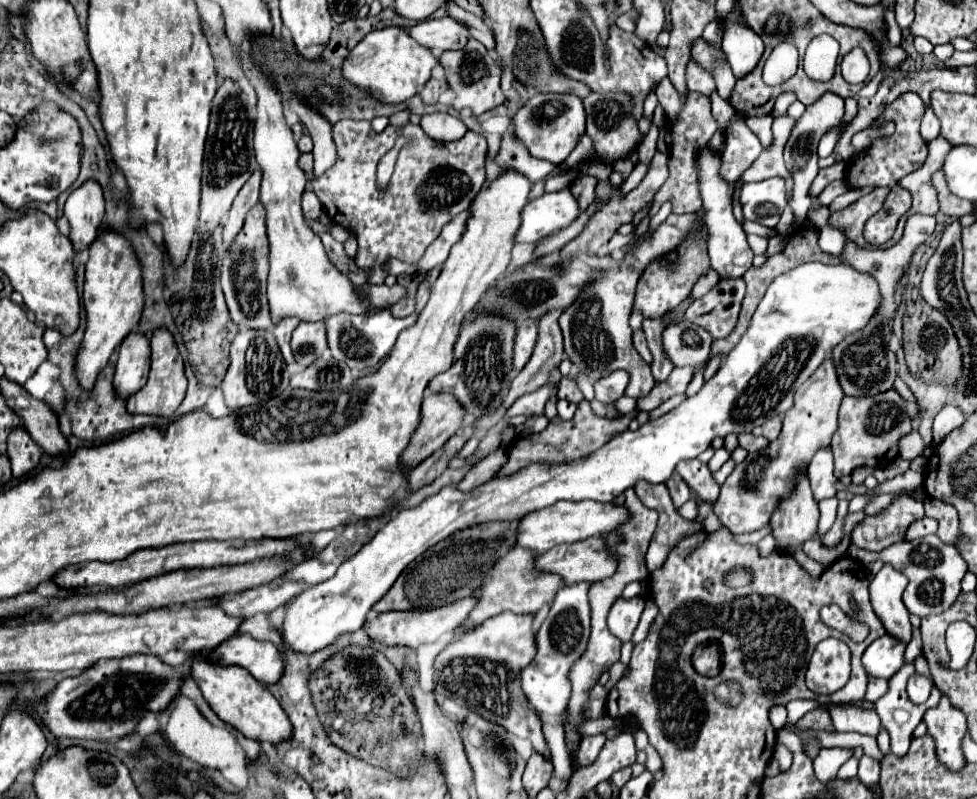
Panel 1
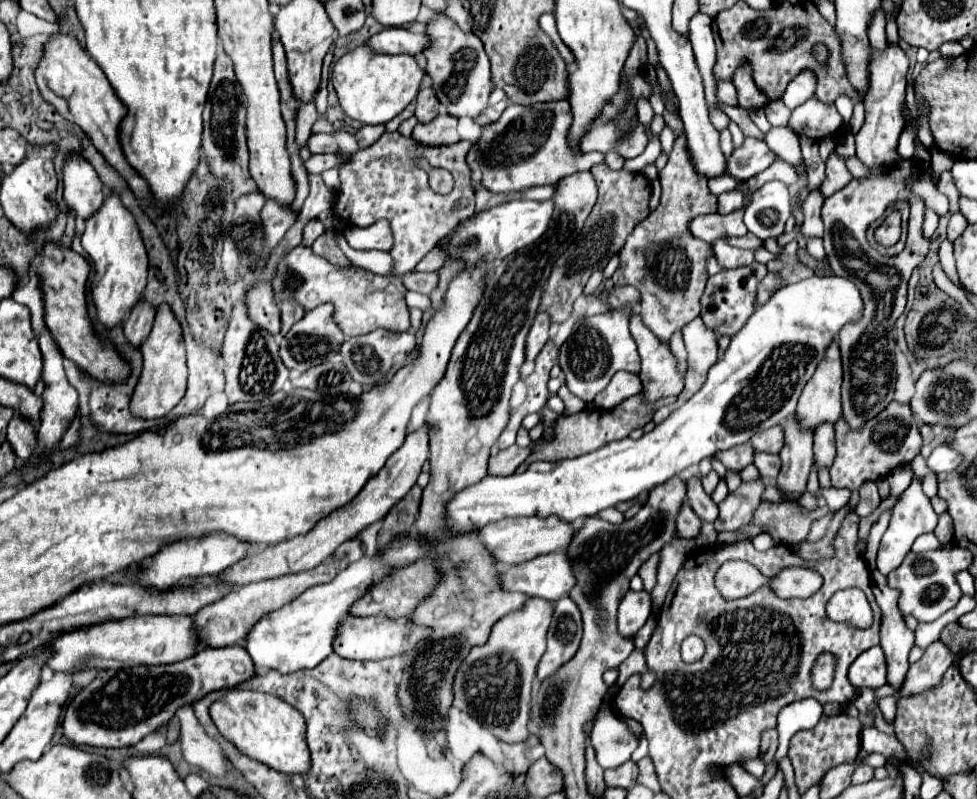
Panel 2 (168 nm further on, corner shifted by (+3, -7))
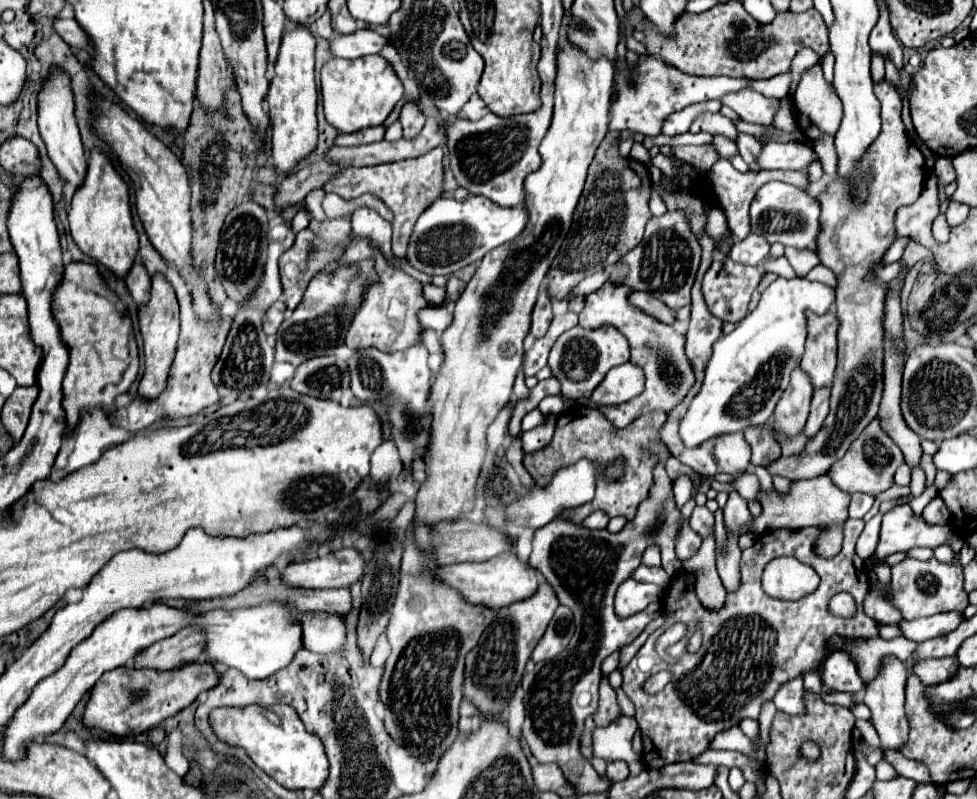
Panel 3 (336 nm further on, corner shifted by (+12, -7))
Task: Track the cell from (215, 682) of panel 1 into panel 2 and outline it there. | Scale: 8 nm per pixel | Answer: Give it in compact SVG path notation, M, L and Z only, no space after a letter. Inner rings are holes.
M231 688L209 708L209 714L219 732L233 742L245 756L251 756L279 772L305 774L309 770L309 748L305 742L303 716L281 698L271 694Z

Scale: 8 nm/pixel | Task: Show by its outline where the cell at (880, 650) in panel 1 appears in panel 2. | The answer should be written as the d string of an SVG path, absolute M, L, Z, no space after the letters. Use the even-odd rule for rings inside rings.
M881 646L865 650L849 668L849 680L855 688L879 688L887 684L887 660Z

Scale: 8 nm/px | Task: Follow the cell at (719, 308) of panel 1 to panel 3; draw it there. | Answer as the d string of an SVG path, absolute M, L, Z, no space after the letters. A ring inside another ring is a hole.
M716 252L714 254L714 262L710 266L710 270L706 272L704 276L704 282L702 282L702 292L704 292L704 298L706 298L706 304L708 304L708 310L720 318L720 320L728 320L728 322L740 322L746 312L748 312L748 302L750 302L750 296L752 292L758 288L760 284L760 270L754 268L754 266L744 266L744 264L738 264L734 260L730 260L728 256Z

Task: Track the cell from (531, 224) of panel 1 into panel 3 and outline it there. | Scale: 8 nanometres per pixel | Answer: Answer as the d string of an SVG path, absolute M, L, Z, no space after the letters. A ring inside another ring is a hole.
M440 196L418 216L408 240L406 260L412 268L430 276L450 276L452 272L482 260L482 256L492 248L514 240L524 230L526 218L528 216L522 206L500 208L486 196L468 196L466 200Z

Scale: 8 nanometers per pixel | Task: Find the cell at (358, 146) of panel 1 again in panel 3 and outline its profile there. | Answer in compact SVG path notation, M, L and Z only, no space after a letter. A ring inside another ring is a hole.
M434 148L420 158L408 158L400 162L366 166L366 168L346 168L336 178L326 184L326 192L336 192L342 198L356 198L364 192L378 196L394 212L394 234L392 234L392 252L396 256L406 254L408 238L416 218L438 198L442 196L442 148Z

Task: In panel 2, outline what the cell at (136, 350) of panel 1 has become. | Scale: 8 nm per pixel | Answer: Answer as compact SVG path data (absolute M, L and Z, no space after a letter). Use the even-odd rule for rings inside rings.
M143 300L129 312L123 324L123 332L125 332L125 340L133 348L141 348L141 344L147 340L153 326L153 318L155 318L155 308Z

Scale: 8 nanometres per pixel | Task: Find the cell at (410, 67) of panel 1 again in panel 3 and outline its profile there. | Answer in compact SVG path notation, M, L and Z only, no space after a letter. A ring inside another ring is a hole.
M380 54L362 56L356 60L330 58L322 66L320 80L324 116L328 124L332 124L340 134L352 134L362 128L380 126L394 110L396 102L404 96L404 88L398 74Z

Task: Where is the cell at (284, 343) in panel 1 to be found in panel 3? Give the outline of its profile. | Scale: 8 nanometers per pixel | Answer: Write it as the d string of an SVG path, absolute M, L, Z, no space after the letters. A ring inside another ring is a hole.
M310 226L296 234L294 246L280 256L280 278L288 310L294 310L300 304L312 276L338 256L340 246L326 246Z

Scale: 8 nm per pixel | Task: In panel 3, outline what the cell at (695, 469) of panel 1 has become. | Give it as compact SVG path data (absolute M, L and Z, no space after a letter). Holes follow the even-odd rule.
M696 506L692 512L692 518L690 518L690 528L694 532L698 532L698 536L702 536L702 538L710 536L714 532L714 514L708 508Z

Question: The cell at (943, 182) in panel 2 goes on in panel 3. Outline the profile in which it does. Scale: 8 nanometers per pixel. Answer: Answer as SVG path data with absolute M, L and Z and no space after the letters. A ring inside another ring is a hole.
M938 158L934 170L936 170L936 174L938 174L940 186L946 186L946 184L950 184L950 182L956 180L956 170L954 170L954 166L952 166L952 158L950 158L950 160Z

